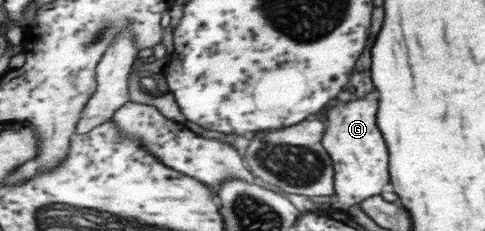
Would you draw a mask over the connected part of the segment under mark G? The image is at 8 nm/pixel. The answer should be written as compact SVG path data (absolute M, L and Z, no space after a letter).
M377 90L365 97L333 107L326 121L328 128L323 136L323 145L334 161L336 171L336 197L333 213L343 213L349 207L366 201L375 195L381 196L386 185L392 183L390 176L390 149L378 126L380 95Z

